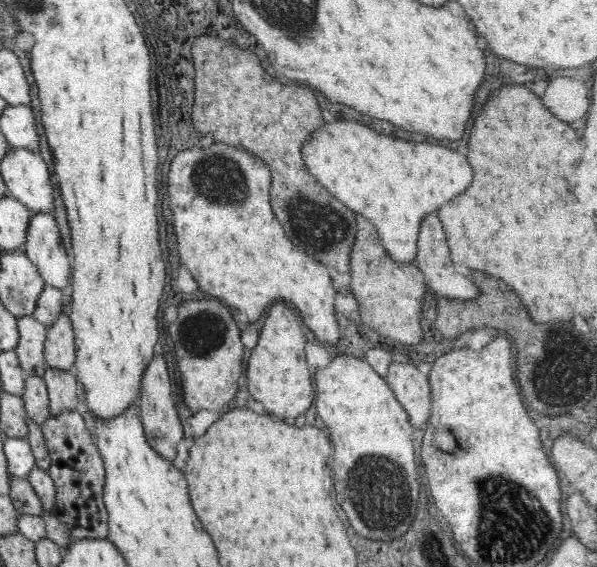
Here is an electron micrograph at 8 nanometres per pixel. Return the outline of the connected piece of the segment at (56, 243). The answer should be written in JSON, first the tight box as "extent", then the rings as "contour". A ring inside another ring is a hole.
{"extent":[23,212,72,289],"contour":[[[32,212],[28,223],[28,237],[25,239],[23,251],[37,267],[46,284],[58,289],[64,289],[68,285],[68,276],[71,272],[72,260],[66,254],[64,240],[52,212]]]}

